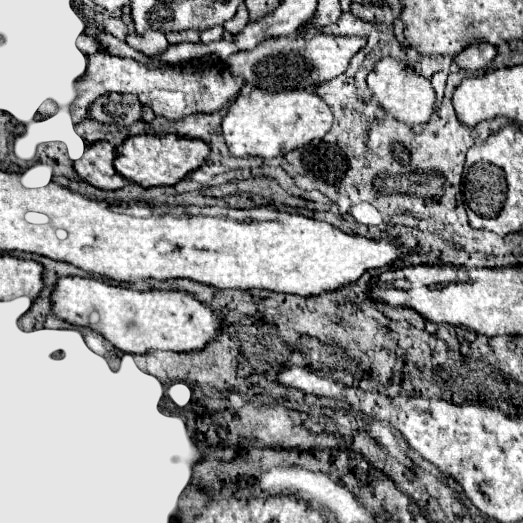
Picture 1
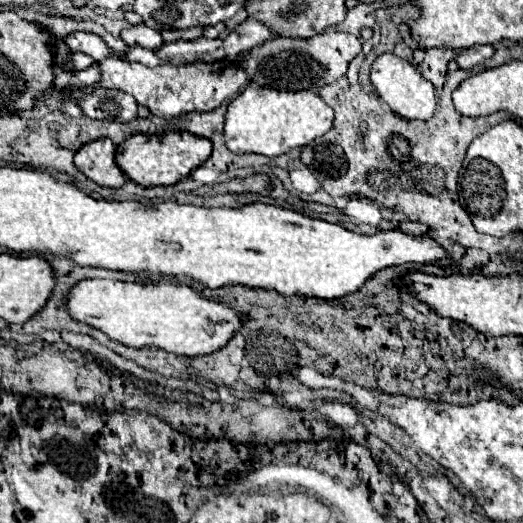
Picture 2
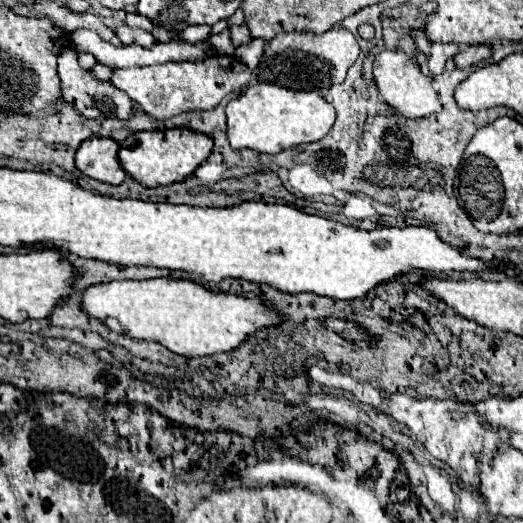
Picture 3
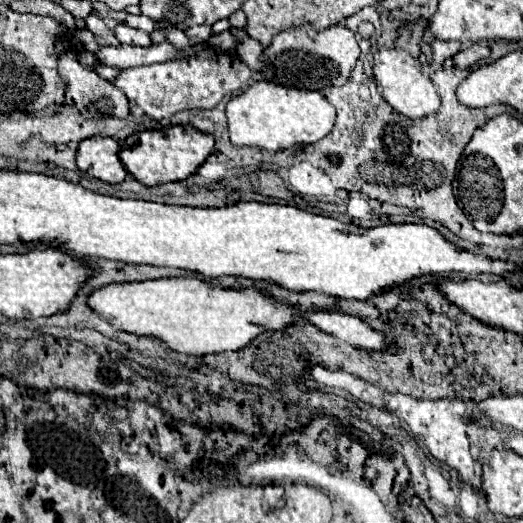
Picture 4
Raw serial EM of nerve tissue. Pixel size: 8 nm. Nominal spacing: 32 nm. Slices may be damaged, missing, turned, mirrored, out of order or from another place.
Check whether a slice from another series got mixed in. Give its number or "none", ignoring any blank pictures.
none

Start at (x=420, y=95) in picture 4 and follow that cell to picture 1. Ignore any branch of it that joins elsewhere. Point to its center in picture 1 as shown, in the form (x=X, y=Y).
(x=400, y=90)

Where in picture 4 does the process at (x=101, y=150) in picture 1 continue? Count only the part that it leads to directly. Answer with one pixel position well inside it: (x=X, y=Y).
(x=99, y=155)

